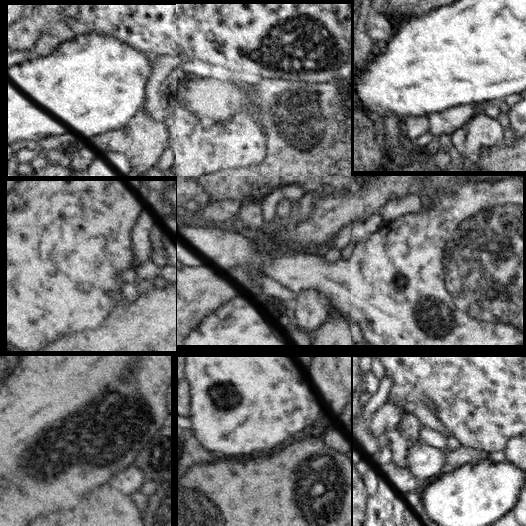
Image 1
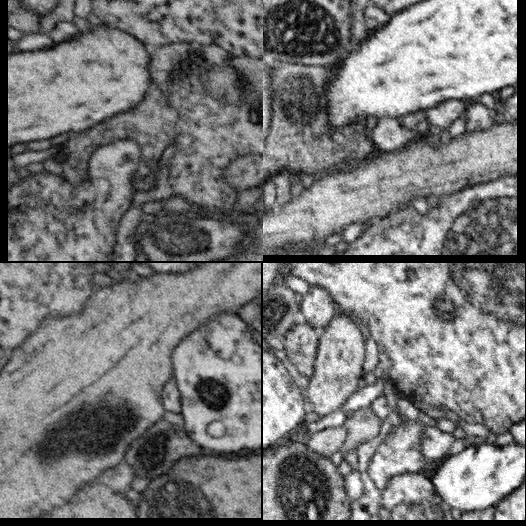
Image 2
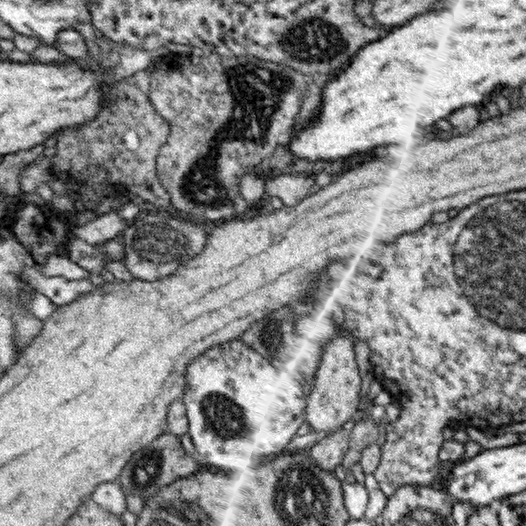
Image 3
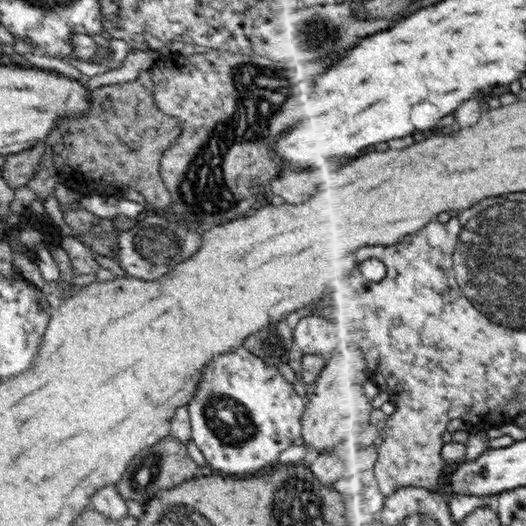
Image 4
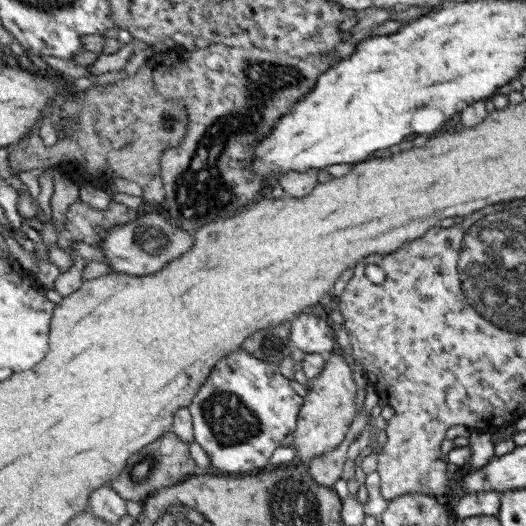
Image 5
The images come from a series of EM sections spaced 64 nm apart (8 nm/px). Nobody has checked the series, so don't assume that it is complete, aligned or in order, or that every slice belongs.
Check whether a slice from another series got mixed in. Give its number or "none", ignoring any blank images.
none

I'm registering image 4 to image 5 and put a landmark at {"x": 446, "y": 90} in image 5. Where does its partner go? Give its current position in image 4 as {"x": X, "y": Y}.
{"x": 445, "y": 86}

